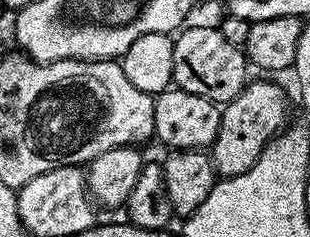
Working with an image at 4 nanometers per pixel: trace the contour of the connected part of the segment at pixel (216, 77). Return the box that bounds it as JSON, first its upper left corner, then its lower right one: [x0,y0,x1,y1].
[173,25,247,103]

